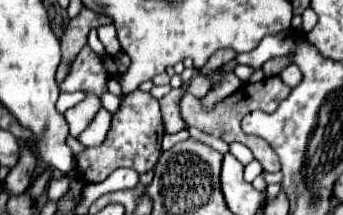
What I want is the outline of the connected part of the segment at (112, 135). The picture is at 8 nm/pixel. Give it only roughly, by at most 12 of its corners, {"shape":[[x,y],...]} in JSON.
{"shape":[[135,91],[105,143],[75,155],[85,183],[119,167],[151,171],[161,155],[159,101]]}

